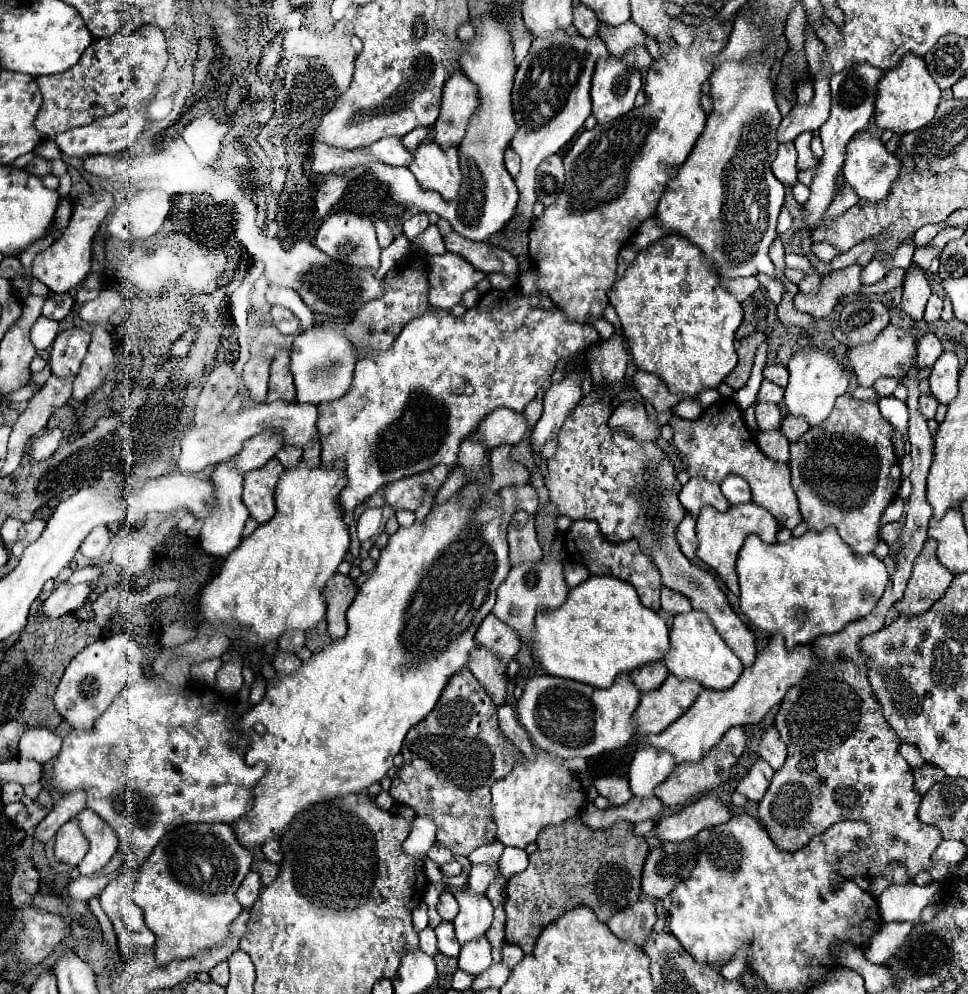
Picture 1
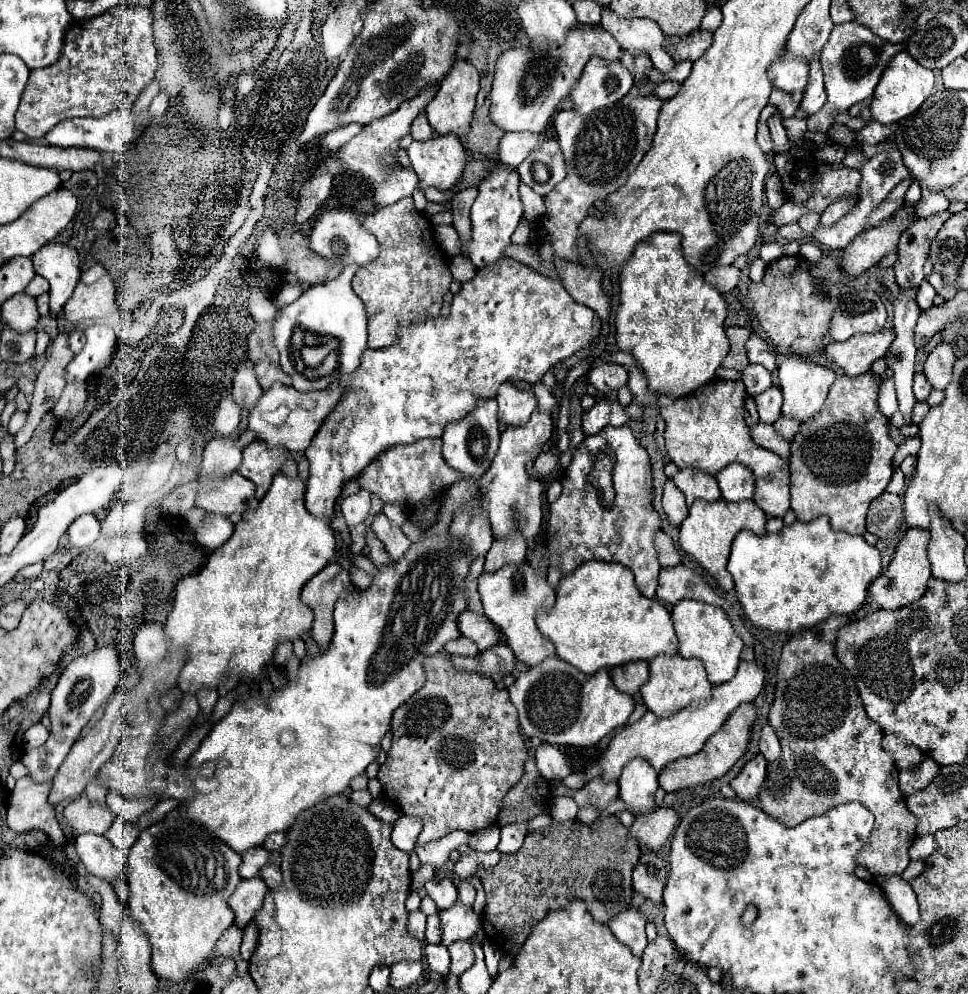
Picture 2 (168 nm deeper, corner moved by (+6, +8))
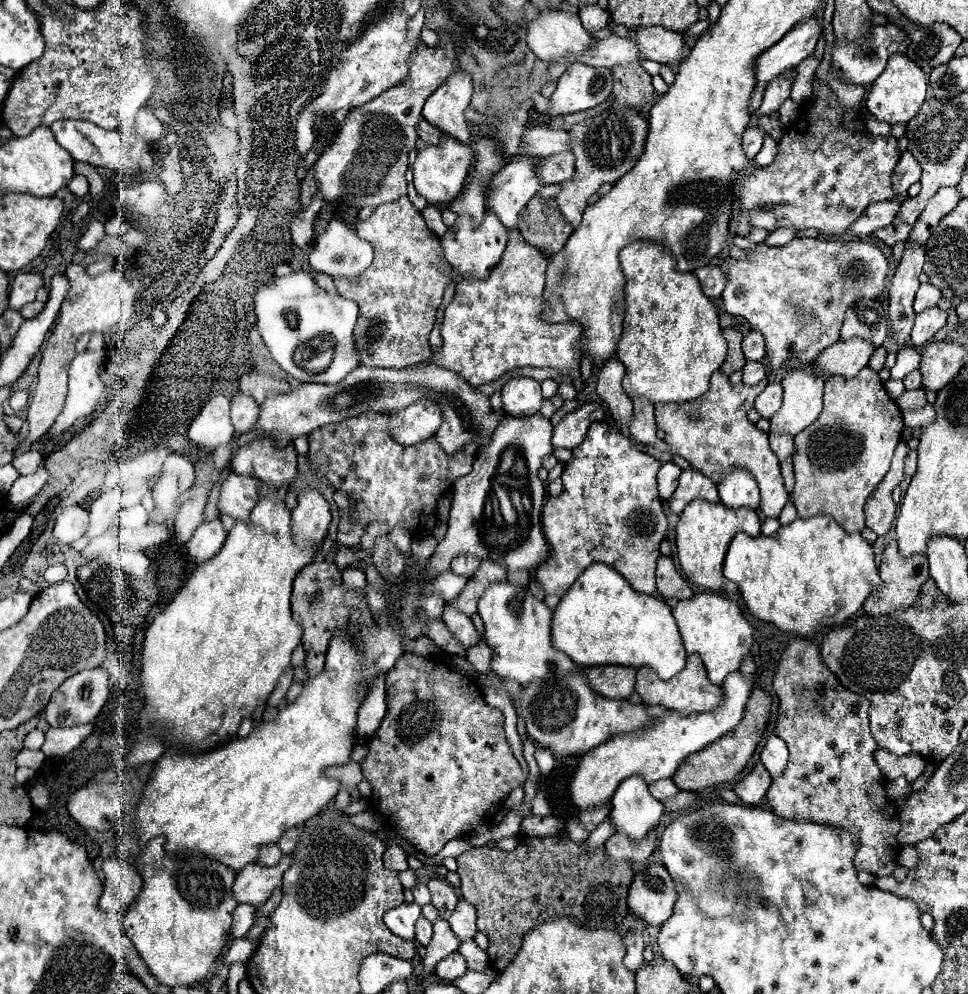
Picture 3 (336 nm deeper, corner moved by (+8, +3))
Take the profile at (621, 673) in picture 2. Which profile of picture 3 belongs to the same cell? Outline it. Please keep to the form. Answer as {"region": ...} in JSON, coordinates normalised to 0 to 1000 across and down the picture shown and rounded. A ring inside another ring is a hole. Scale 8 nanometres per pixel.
{"region":[[[624,669],[603,673],[610,683],[612,693],[622,697],[628,703],[649,703],[655,697],[657,687],[657,673],[655,671],[640,671],[640,669]]]}

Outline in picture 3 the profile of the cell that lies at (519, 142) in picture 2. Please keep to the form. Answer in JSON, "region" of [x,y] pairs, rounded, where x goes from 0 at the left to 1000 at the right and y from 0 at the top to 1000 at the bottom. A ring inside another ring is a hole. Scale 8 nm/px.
{"region":[[[545,128],[539,134],[535,156],[548,158],[568,158],[581,152],[589,152],[589,138],[581,130],[568,128]]]}

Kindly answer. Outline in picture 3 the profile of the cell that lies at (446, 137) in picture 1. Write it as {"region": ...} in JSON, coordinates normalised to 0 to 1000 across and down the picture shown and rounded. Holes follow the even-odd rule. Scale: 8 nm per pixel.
{"region":[[[471,71],[459,81],[440,102],[438,120],[452,128],[457,134],[473,140],[475,144],[486,142],[486,130],[479,120],[479,110],[486,106],[488,77],[481,71]]]}

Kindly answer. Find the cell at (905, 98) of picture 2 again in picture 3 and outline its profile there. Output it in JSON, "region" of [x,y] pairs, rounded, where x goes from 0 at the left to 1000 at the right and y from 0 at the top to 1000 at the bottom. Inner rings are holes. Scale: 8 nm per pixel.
{"region":[[[921,55],[911,75],[901,84],[901,90],[895,100],[895,108],[907,122],[915,122],[919,126],[938,124],[955,104],[957,88],[959,88],[957,75],[944,61],[940,61],[936,55]]]}

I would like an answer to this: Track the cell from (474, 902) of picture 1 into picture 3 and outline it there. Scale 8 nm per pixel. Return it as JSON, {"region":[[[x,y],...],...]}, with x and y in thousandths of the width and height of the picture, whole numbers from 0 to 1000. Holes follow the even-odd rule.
{"region":[[[452,925],[452,927],[448,929],[448,941],[446,941],[446,947],[444,947],[444,951],[440,953],[438,977],[440,977],[440,979],[446,979],[452,967],[457,967],[461,961],[473,957],[475,949],[477,949],[477,947],[467,939],[463,927]]]}

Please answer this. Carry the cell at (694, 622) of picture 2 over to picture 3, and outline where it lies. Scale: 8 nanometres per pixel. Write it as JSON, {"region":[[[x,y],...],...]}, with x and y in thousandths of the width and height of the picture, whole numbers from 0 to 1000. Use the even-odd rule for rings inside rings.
{"region":[[[721,597],[715,603],[700,605],[694,613],[696,623],[700,627],[709,657],[719,657],[729,669],[731,683],[738,689],[746,689],[752,677],[762,675],[767,663],[775,657],[777,651],[777,631],[769,623],[762,609],[754,603],[742,601],[740,597]]]}

